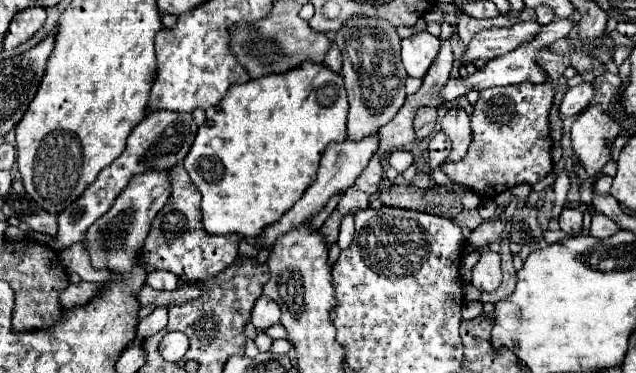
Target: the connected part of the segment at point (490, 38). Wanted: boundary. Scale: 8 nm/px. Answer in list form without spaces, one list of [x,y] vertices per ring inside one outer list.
[[[518,22],[510,28],[488,28],[470,40],[466,52],[464,52],[464,62],[462,66],[470,66],[476,60],[492,60],[502,54],[508,54],[514,50],[518,44],[528,42],[534,38],[534,34],[540,30],[538,22]]]

